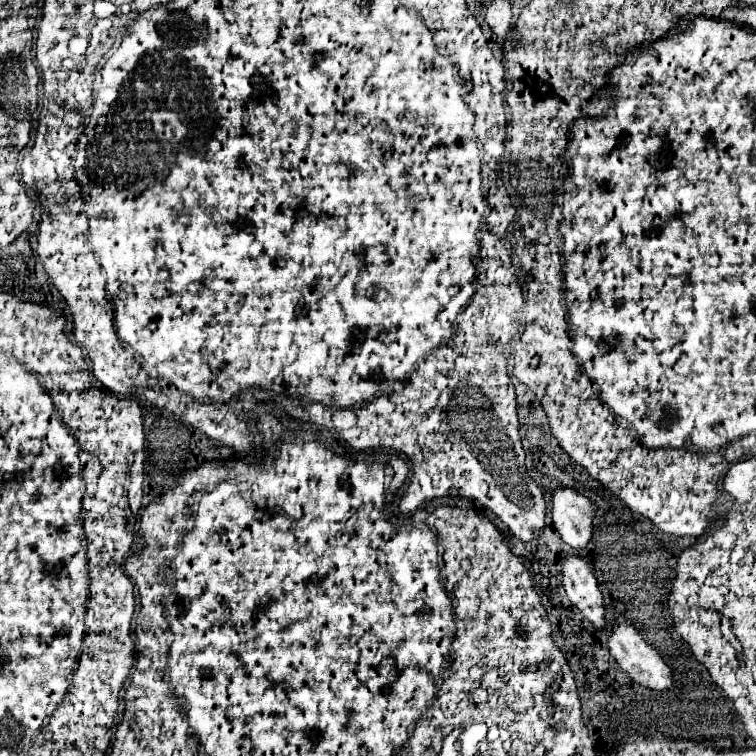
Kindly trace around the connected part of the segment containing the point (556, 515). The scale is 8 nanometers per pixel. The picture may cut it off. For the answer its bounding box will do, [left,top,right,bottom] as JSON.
[551,488,595,548]

